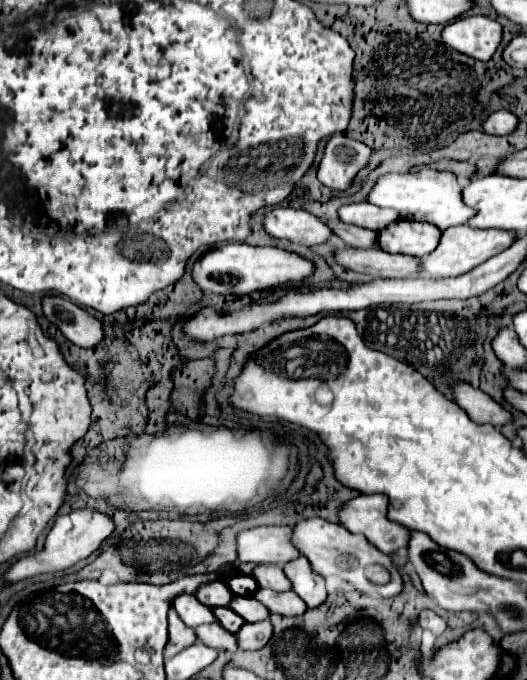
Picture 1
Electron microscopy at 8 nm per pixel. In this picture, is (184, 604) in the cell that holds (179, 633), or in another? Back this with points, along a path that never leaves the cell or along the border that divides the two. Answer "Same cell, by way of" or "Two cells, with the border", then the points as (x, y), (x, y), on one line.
Two cells, with the border (171, 608), (174, 608), (178, 612), (180, 619), (182, 619), (182, 621), (184, 621), (184, 623), (188, 625), (188, 627), (193, 628)

